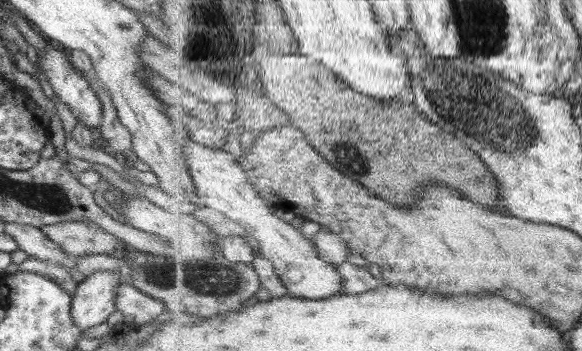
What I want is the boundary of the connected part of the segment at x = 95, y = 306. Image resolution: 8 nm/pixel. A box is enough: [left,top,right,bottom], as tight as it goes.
[70,270,118,333]

